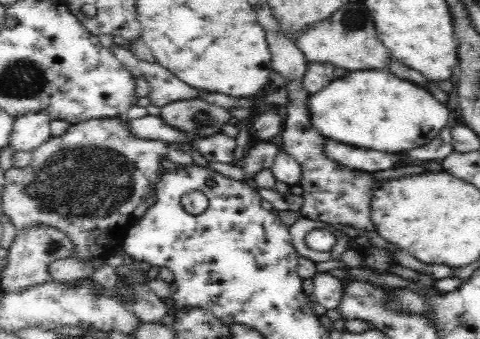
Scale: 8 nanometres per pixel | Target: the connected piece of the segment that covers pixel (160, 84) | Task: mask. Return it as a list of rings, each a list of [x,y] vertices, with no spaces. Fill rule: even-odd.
[[[113,44],[110,52],[118,58],[132,78],[144,77],[148,82],[148,98],[154,108],[162,109],[170,103],[200,98],[207,93],[204,89],[195,89],[187,85],[157,61],[150,63],[136,58],[129,47]]]

